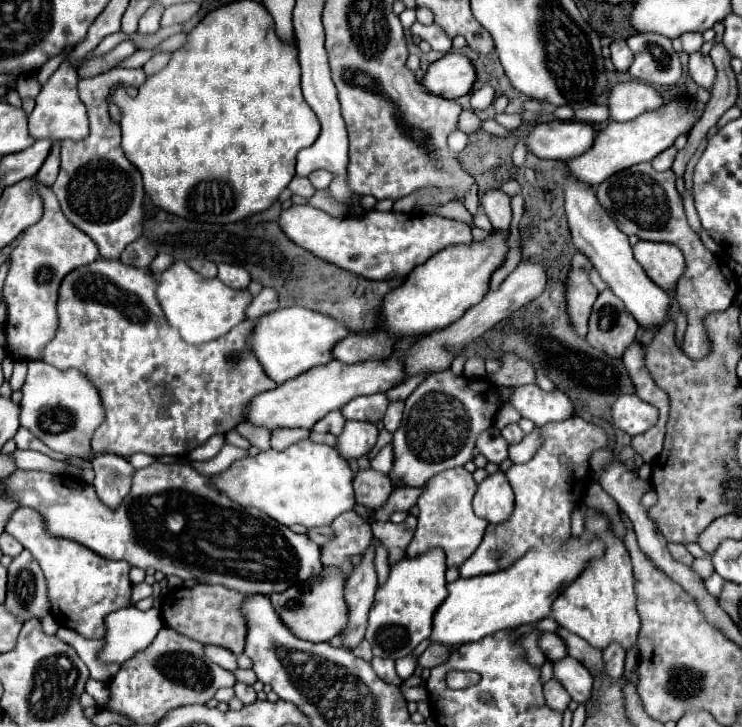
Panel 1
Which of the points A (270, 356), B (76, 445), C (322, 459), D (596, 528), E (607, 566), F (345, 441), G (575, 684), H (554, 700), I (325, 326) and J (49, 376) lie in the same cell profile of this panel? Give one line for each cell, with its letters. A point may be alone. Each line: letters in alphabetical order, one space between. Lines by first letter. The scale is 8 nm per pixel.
A I
B J
C
D E
F
G
H

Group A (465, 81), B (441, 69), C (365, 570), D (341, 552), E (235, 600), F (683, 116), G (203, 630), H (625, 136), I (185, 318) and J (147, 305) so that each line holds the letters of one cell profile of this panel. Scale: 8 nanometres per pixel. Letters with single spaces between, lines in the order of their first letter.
A B
C
D
E G
F H
I
J

